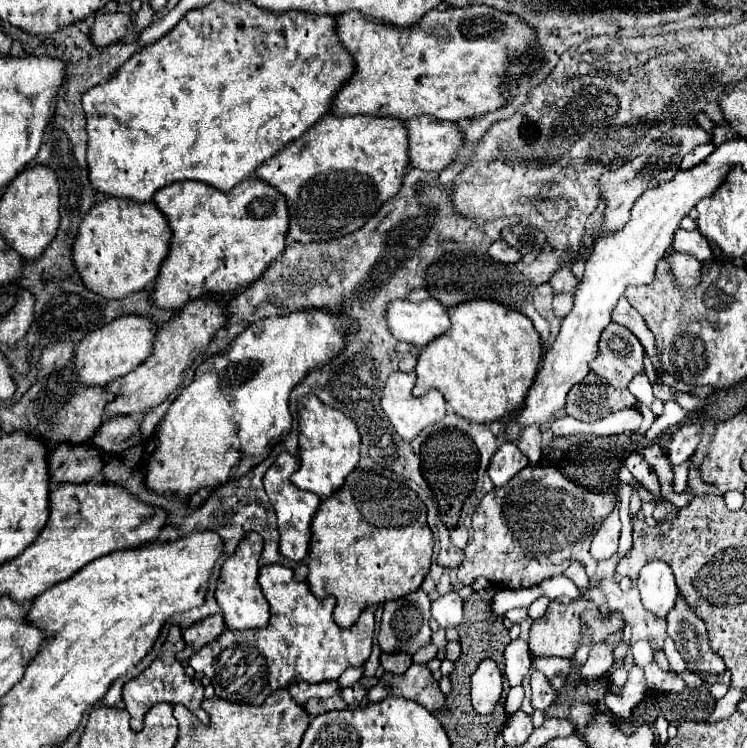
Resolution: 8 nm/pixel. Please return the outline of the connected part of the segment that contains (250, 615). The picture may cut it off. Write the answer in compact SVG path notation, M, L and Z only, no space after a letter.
M249 533L237 545L235 553L221 567L221 573L217 579L217 589L215 589L215 599L217 599L217 605L221 607L225 625L229 629L257 629L257 627L265 627L269 623L269 603L261 593L261 585L257 583L261 549L263 549L261 535Z

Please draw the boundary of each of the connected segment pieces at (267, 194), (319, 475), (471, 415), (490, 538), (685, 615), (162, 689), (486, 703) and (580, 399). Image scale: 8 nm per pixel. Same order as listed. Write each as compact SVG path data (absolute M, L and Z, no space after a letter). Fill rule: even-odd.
M247 177L231 191L215 191L215 187L207 187L199 181L179 181L167 185L155 193L155 205L165 215L171 227L171 243L169 253L161 263L159 275L155 279L149 303L159 309L181 309L185 303L195 299L217 299L225 301L225 297L235 295L247 289L263 271L275 261L285 249L285 235L287 235L287 207L279 191L273 191L271 185L263 183L261 179Z
M305 395L297 401L299 409L299 461L301 467L291 475L291 483L303 491L313 491L321 499L343 485L343 479L359 463L359 431L339 409L327 407L315 395Z
M473 299L467 303L453 305L447 309L447 313L451 319L451 329L445 335L439 335L431 343L427 343L427 347L421 349L417 357L417 367L415 367L417 383L413 393L423 395L429 389L437 389L443 393L445 401L457 415L475 423L491 423L509 413L515 413L523 405L543 359L541 339L531 319L497 301L483 301L483 299Z
M527 465L507 485L495 487L479 501L471 515L473 537L463 549L465 559L457 569L457 576L465 586L472 585L483 575L497 587L523 589L537 585L553 575L561 575L571 565L571 561L581 561L587 567L587 575L593 577L597 561L591 557L589 545L605 517L615 509L615 501L617 491L595 493L587 485L579 485L579 479L573 479L573 475L567 475L553 465Z
M679 595L667 615L667 635L675 641L687 667L697 675L721 675L727 671L725 661L711 651L705 623Z
M171 625L169 629L169 635L157 655L157 659L135 679L127 681L125 687L123 687L123 701L125 701L125 709L129 711L131 715L131 729L133 731L141 731L143 729L143 717L145 713L157 705L157 703L171 703L171 705L185 705L193 715L197 715L197 719L201 723L209 723L209 717L207 713L201 709L201 701L203 701L203 685L201 683L195 683L193 679L189 679L185 675L185 669L183 665L175 659L175 655L179 651L185 649L185 643L181 639L181 629L177 625Z
M483 659L471 675L471 703L479 715L491 714L502 697L503 672L492 659Z
M589 373L579 385L573 385L567 395L565 413L573 419L595 423L607 417L611 411L619 411L625 407L635 407L635 397L623 389L611 387L599 375Z

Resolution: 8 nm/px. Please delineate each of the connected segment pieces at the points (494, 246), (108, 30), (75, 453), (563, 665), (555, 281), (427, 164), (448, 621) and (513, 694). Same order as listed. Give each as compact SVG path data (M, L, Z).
M497 239L491 243L489 255L497 261L503 261L503 263L517 263L521 259L521 255L513 247L509 247L503 239Z
M113 13L113 15L95 15L95 23L91 27L91 43L95 47L107 47L109 43L117 43L125 37L127 27L131 25L131 19L127 13Z
M55 447L47 457L49 481L51 483L87 483L97 477L103 469L103 459L99 451L91 451L91 447Z
M533 657L533 667L543 671L549 679L557 675L567 675L571 667L571 659L563 657Z
M561 267L553 273L553 277L549 279L549 285L553 287L555 293L575 293L579 281L575 279L569 267Z
M419 115L405 121L409 137L409 165L421 171L441 171L453 161L463 131L447 121Z
M451 591L437 597L431 605L431 615L437 619L441 627L457 627L463 619L463 599Z
M511 687L507 693L507 699L505 699L507 717L511 717L515 711L519 711L521 701L523 701L523 687Z

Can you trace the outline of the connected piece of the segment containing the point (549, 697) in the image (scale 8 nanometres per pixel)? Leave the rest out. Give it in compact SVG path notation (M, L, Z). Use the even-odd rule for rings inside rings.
M533 671L531 673L531 705L539 711L545 711L545 707L549 707L551 703L555 703L555 689L549 685L543 673Z

